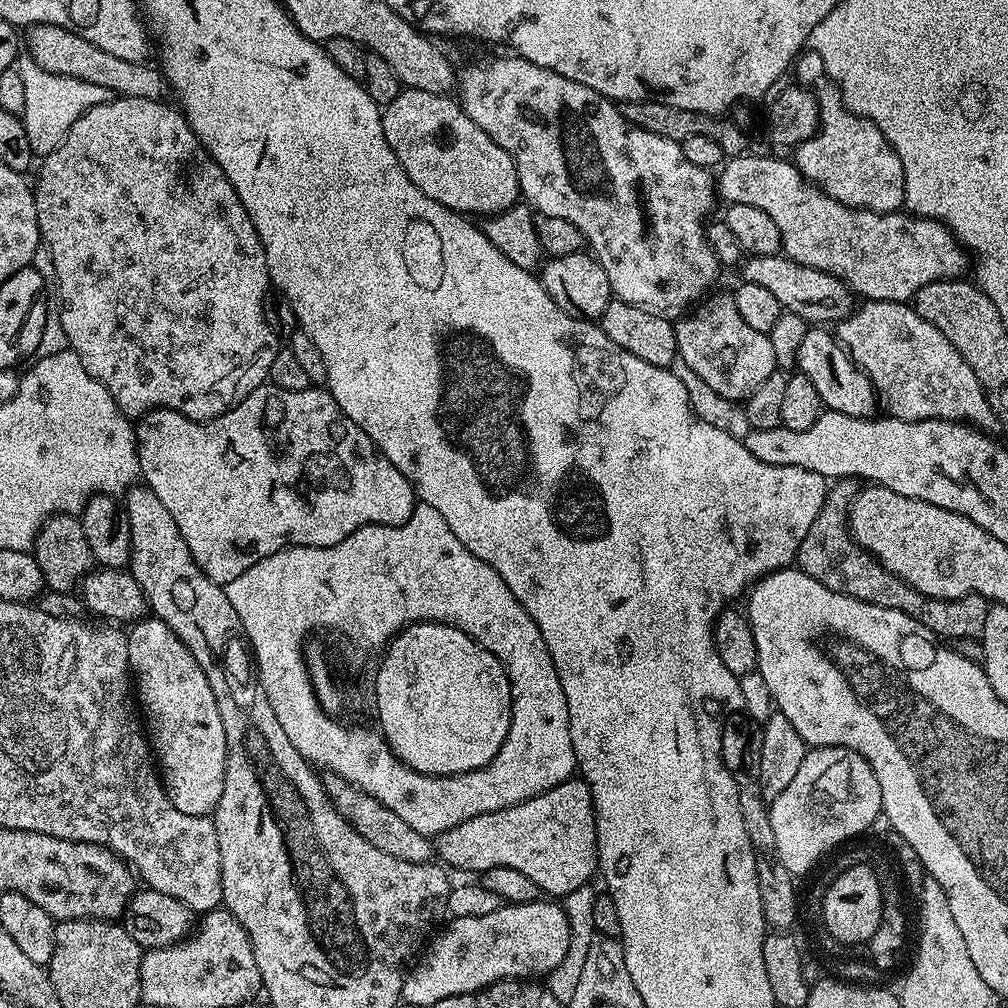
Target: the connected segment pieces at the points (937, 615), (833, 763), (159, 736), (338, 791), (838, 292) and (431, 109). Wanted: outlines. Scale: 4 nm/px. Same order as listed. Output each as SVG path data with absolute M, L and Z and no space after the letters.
M852 478L837 479L829 487L822 510L818 510L818 518L814 518L814 526L810 526L806 538L802 538L802 546L798 546L795 563L800 571L814 578L814 582L822 582L826 590L834 590L838 594L846 594L874 606L902 610L902 614L910 614L910 618L928 629L933 637L943 638L948 642L980 637L986 630L989 605L989 601L983 596L963 596L957 600L930 598L899 580L893 572L887 572L865 548L856 545L848 531L848 507L852 505L857 491L857 481Z
M809 747L790 786L770 801L768 814L774 830L776 857L782 866L796 878L801 878L819 862L820 856L839 846L851 836L860 836L871 829L874 818L882 810L882 790L878 786L876 771L849 748Z
M155 618L138 620L127 629L126 635L128 667L134 677L138 704L146 721L146 736L162 769L164 791L170 802L182 810L182 814L212 816L218 806L218 798L222 798L224 767L228 757L226 730L222 730L222 718L218 714L218 702L214 702L214 690L210 690L210 682L206 682L206 674L202 674L202 666L198 666L194 654L186 650L186 646L172 633L170 626L166 626L166 622Z
M330 776L325 779L324 789L327 790L332 804L339 813L378 850L415 864L429 863L433 859L435 845L429 837L418 833L418 830L412 830L402 818L394 814L388 807L382 806L377 799L361 791L360 788L353 787L341 776Z
M783 254L748 256L743 261L743 268L743 282L754 282L754 286L762 286L765 290L770 290L770 294L774 294L774 298L778 298L783 311L798 314L802 319L811 322L813 325L827 325L829 323L827 320L839 322L854 307L854 293L844 281L836 276L826 274L822 270L802 266Z
M404 88L396 99L382 108L382 130L386 142L390 142L390 150L394 150L398 162L402 162L402 170L410 174L410 182L442 206L461 214L477 212L480 218L487 218L506 211L521 199L518 170L510 154L502 150L482 126L474 123L451 95L439 96L426 90Z

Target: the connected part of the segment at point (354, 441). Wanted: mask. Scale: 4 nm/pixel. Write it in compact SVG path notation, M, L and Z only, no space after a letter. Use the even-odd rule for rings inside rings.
M271 382L257 386L243 402L215 416L213 420L187 420L169 408L155 408L145 416L139 417L134 428L136 434L136 453L140 463L140 476L143 483L162 501L162 506L170 510L174 522L178 522L178 530L182 530L182 538L186 538L186 546L190 546L190 554L194 562L216 584L227 586L238 578L238 574L246 574L254 562L262 562L262 558L270 558L283 548L297 548L298 546L314 546L325 548L342 542L354 530L367 524L381 524L382 526L398 526L410 518L418 503L416 493L412 491L412 484L398 471L398 469L381 454L376 443L360 429L357 424L334 402L334 398L323 387L309 386L306 390L282 390Z

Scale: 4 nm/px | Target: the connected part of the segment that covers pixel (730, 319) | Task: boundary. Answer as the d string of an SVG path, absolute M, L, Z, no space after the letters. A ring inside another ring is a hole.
M731 294L711 296L675 321L676 351L679 359L684 360L686 366L690 366L690 370L694 370L694 374L714 390L714 394L744 402L777 371L774 346L770 346L767 332L754 330L742 319Z

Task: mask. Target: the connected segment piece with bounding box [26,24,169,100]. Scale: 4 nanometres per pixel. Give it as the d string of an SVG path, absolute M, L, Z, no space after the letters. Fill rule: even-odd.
M33 24L26 32L26 52L33 62L44 70L59 76L69 76L82 82L90 82L94 86L102 86L114 94L130 98L150 98L164 100L169 91L168 81L164 79L159 67L151 68L151 63L125 62L124 59L109 54L106 50L98 50L94 42L86 42L86 38L78 38L70 30L62 26L49 24Z

